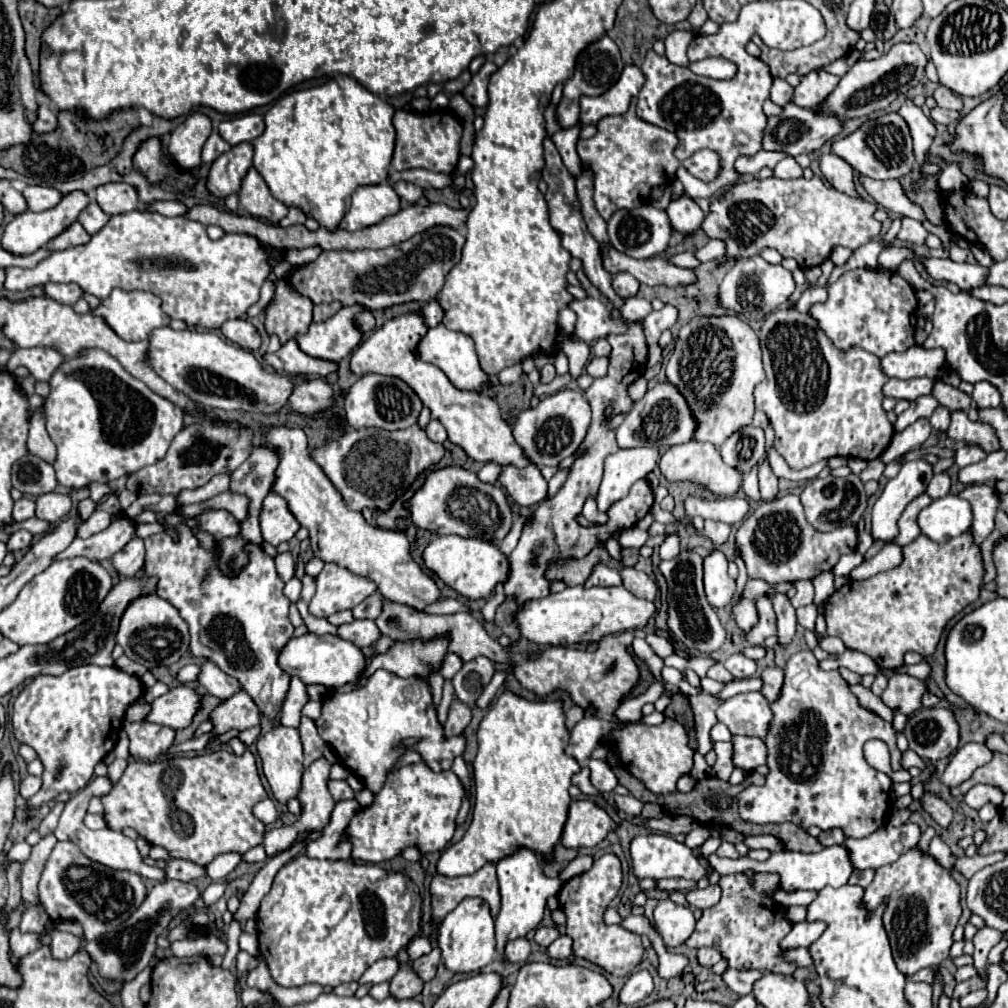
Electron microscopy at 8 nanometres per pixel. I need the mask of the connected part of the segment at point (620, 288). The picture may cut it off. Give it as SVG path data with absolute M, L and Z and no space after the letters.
M616 273L616 275L612 277L612 287L614 287L614 291L616 291L620 297L628 299L628 297L634 297L634 295L638 293L640 283L638 283L630 273Z

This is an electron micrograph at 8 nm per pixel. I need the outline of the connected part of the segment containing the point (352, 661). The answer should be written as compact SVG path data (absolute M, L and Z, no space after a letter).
M306 633L302 637L292 637L286 647L282 649L280 657L278 657L278 665L290 673L300 677L300 681L304 685L324 685L328 689L336 689L348 683L358 681L358 677L362 675L362 671L366 669L366 657L362 653L360 647L356 647L350 641L338 639L338 635L314 635L314 633Z

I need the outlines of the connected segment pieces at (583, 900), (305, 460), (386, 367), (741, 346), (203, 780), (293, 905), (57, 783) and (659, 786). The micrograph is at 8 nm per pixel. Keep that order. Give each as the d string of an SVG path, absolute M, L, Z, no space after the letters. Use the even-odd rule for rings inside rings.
M606 853L598 857L590 871L570 879L562 885L558 893L558 901L562 911L568 917L566 923L566 935L574 939L574 955L592 961L594 965L602 967L614 977L626 977L630 975L636 965L642 961L644 949L640 943L640 935L626 931L622 925L604 925L602 913L612 901L612 897L618 895L622 885L622 865L620 859L614 853Z
M272 427L268 433L256 433L256 437L260 443L276 447L282 453L272 489L286 499L298 523L310 531L310 543L316 557L322 561L332 561L360 577L374 581L382 597L394 603L404 603L422 611L442 597L434 579L426 575L410 557L410 545L404 533L372 527L358 511L350 511L344 505L342 495L336 491L330 479L326 479L324 471L312 461L302 429Z
M404 313L394 317L392 321L384 323L378 331L374 331L352 355L350 369L356 375L366 373L380 373L392 375L406 381L420 401L432 411L432 417L442 421L448 431L448 441L460 445L472 459L476 461L494 461L498 465L514 465L526 467L528 459L522 455L522 449L512 437L512 427L500 417L500 407L494 399L482 401L478 393L466 393L456 389L450 379L444 375L442 369L434 367L432 363L420 361L416 355L418 341L428 333L428 325L420 313Z
M696 315L680 329L676 349L666 363L666 377L682 391L682 395L686 395L690 409L698 415L698 423L702 423L694 433L696 441L710 441L720 447L734 431L752 423L752 391L760 381L764 381L760 353L756 331L736 315ZM722 339L726 339L728 347Z
M220 749L156 763L134 761L128 763L110 793L100 795L110 829L112 825L118 829L132 827L150 845L164 847L170 857L186 859L200 867L206 867L220 853L246 853L262 845L266 825L254 817L252 807L264 797L266 791L258 777L256 759L248 749L240 757Z
M296 857L286 863L274 877L272 889L258 909L258 947L270 967L272 979L282 987L298 987L306 983L342 985L358 981L364 971L384 957L396 957L420 931L422 897L418 885L402 873L384 871L378 865L362 865L352 861L320 861Z
M92 663L72 667L62 675L38 675L32 679L32 683L28 683L22 689L22 693L14 703L14 713L12 713L14 737L20 743L30 745L38 753L38 759L44 765L42 789L32 799L28 799L30 809L36 809L42 803L56 799L56 795L62 791L76 793L90 783L90 779L94 777L96 763L100 763L116 745L126 709L134 705L142 695L144 695L144 685L136 675L128 675L116 667L98 667Z
M666 719L664 725L644 725L644 723L628 723L624 721L622 727L616 727L610 731L610 735L602 737L602 743L614 745L614 751L618 751L620 761L628 761L628 771L644 783L652 793L656 795L668 795L676 791L676 781L682 775L688 775L694 765L694 749L688 745L686 729L674 721Z

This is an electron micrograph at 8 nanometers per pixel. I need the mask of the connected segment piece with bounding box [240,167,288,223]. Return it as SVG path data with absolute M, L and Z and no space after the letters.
M250 167L242 179L240 207L244 207L252 217L260 217L270 223L278 223L288 211L284 203L272 197L266 181L254 167Z

